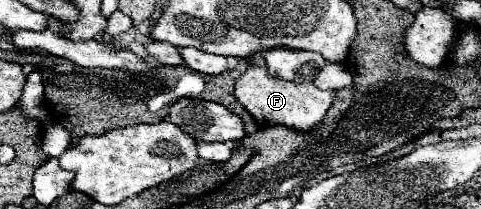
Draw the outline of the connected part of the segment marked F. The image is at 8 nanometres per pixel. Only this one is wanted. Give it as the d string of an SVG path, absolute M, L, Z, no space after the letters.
M251 65L235 83L235 97L239 99L239 103L253 115L253 119L257 121L259 127L271 127L271 125L285 125L285 127L293 127L299 131L311 131L313 127L317 127L327 109L333 103L333 91L321 91L317 89L313 83L309 85L295 85L291 81L281 81L281 79L273 79L267 73L265 65Z

